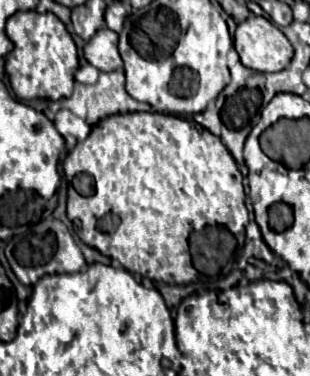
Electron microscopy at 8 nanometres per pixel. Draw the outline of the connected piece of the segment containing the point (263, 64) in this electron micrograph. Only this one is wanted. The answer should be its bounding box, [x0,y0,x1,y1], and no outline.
[234,16,294,72]

